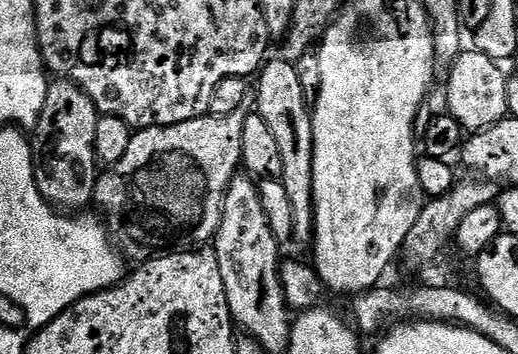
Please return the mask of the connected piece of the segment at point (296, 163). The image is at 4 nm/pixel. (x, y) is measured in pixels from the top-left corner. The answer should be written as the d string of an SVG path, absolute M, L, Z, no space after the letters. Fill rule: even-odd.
M282 59L276 61L268 60L260 68L257 74L259 86L254 86L253 101L256 101L257 111L261 119L265 119L265 124L269 126L269 131L277 138L277 148L281 151L281 178L286 193L289 195L291 206L293 206L293 231L294 240L307 241L312 240L315 231L315 200L313 199L313 123L311 122L313 113L309 108L309 103L305 99L305 91L301 91L301 79L297 79L297 71L294 64Z

